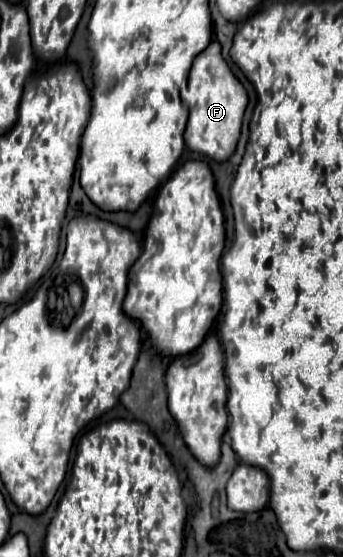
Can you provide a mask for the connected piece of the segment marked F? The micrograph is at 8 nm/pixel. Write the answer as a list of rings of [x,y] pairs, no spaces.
[[[212,40],[208,48],[196,56],[188,74],[188,84],[182,90],[182,102],[190,112],[184,132],[186,146],[216,162],[228,160],[240,138],[242,114],[248,104],[248,94],[240,84],[240,80],[232,74],[232,70],[224,62],[218,40]]]

